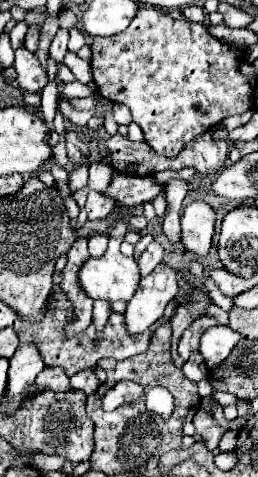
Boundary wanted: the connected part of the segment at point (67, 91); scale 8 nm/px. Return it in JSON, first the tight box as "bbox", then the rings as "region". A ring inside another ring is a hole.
{"bbox":[60,81,94,99],"region":[[[74,81],[74,83],[64,83],[60,93],[62,93],[64,97],[72,99],[72,97],[90,97],[94,91],[92,91],[90,87],[86,87],[86,85],[82,85],[82,83]]]}

